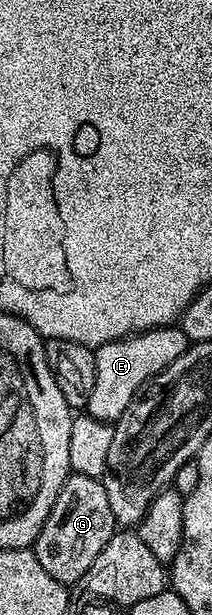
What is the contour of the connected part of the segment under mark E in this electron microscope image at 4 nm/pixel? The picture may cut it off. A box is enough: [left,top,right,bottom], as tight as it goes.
[87,324,190,423]

